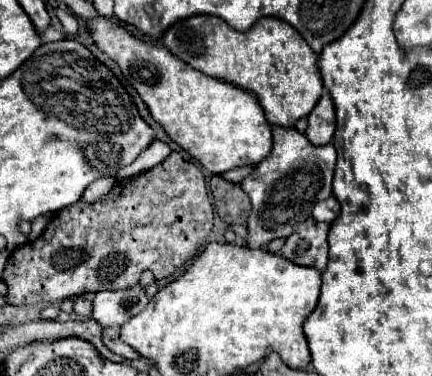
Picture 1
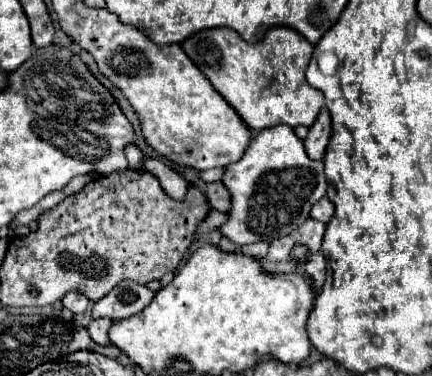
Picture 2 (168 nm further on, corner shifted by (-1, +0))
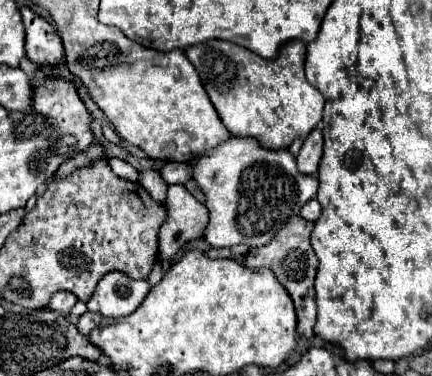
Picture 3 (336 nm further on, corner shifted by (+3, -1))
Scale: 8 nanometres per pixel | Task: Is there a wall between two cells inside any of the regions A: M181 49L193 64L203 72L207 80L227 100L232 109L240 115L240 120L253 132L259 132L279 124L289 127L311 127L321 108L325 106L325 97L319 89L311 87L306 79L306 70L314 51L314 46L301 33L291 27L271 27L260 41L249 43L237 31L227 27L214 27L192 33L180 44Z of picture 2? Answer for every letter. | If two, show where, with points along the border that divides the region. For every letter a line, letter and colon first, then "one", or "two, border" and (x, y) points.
A: one

